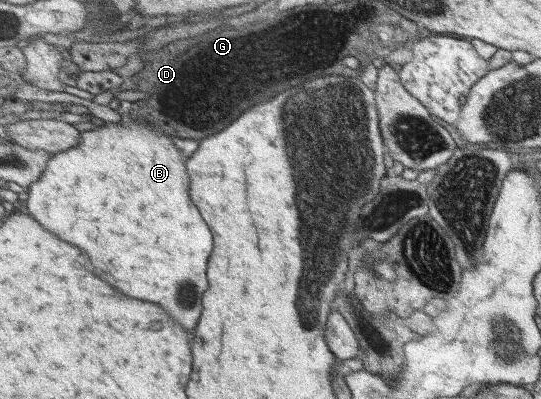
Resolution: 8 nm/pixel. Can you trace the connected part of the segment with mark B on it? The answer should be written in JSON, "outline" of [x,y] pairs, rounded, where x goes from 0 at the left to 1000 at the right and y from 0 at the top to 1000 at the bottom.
{"outline":[[[226,256],[214,268],[224,291],[220,308],[196,308],[187,318],[177,318],[172,326],[152,331],[148,356],[139,368],[129,371],[122,381],[98,386],[91,401],[81,439],[74,454],[59,461],[55,474],[48,479],[52,486],[52,531],[74,556],[81,561],[81,571],[96,576],[100,586],[107,586],[115,602],[126,602],[129,612],[148,617],[177,662],[177,672],[189,682],[189,692],[214,722],[222,722],[226,732],[233,732],[244,747],[259,747],[259,752],[274,752],[274,757],[292,757],[299,762],[318,797],[325,797],[340,822],[355,827],[366,817],[366,802],[373,792],[373,737],[384,727],[384,647],[392,642],[392,622],[399,622],[396,591],[381,561],[381,551],[373,546],[370,526],[362,521],[362,511],[351,501],[351,441],[348,441],[348,421],[344,421],[344,401],[336,391],[336,381],[325,366],[318,343],[299,328],[299,321],[279,306],[262,306],[262,311],[244,296],[244,261]]]}

